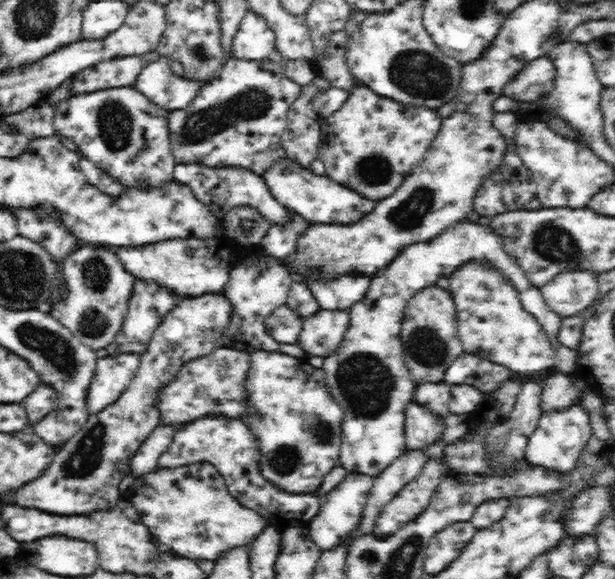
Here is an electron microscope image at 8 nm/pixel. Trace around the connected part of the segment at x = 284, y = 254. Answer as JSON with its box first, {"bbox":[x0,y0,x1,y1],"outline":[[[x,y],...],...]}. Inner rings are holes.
{"bbox":[260,211,311,259],"outline":[[[294,211],[291,220],[285,225],[270,224],[266,235],[260,240],[267,254],[279,259],[289,259],[297,250],[298,236],[311,225],[300,214]]]}

